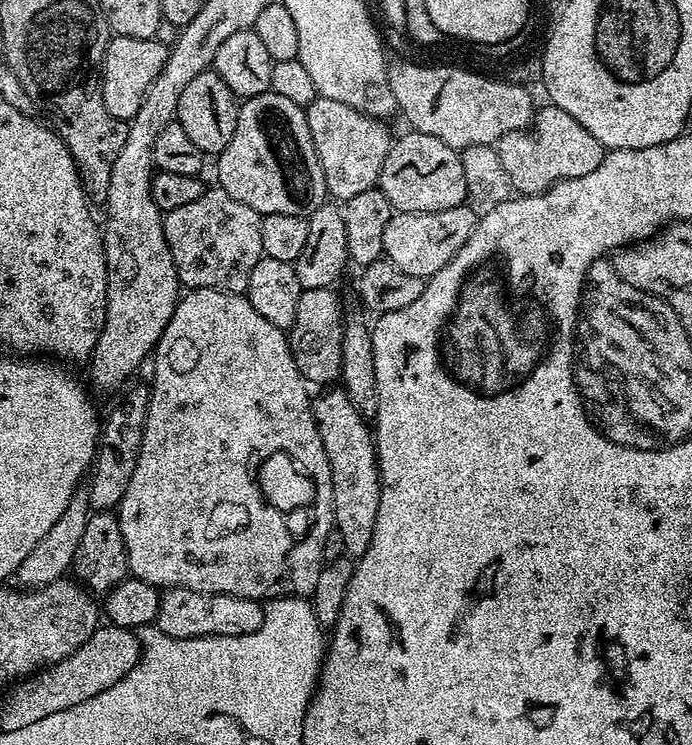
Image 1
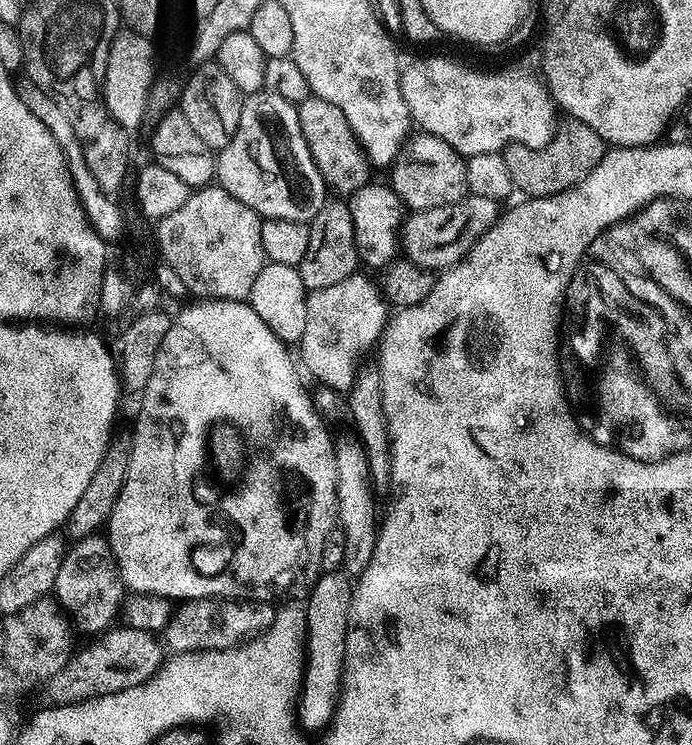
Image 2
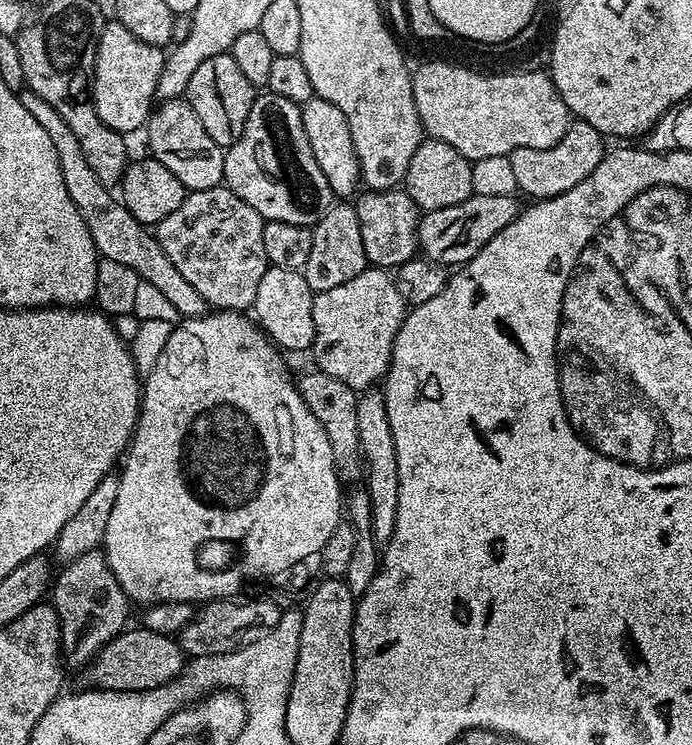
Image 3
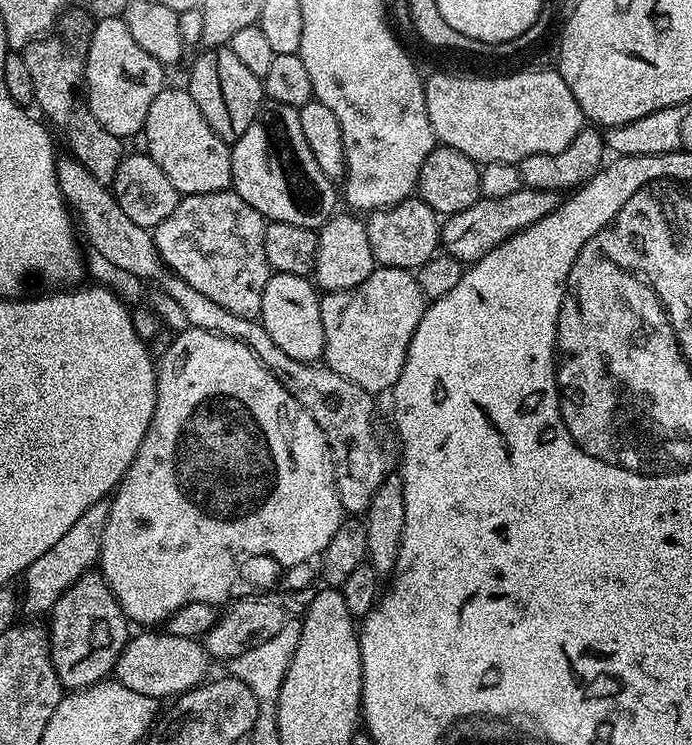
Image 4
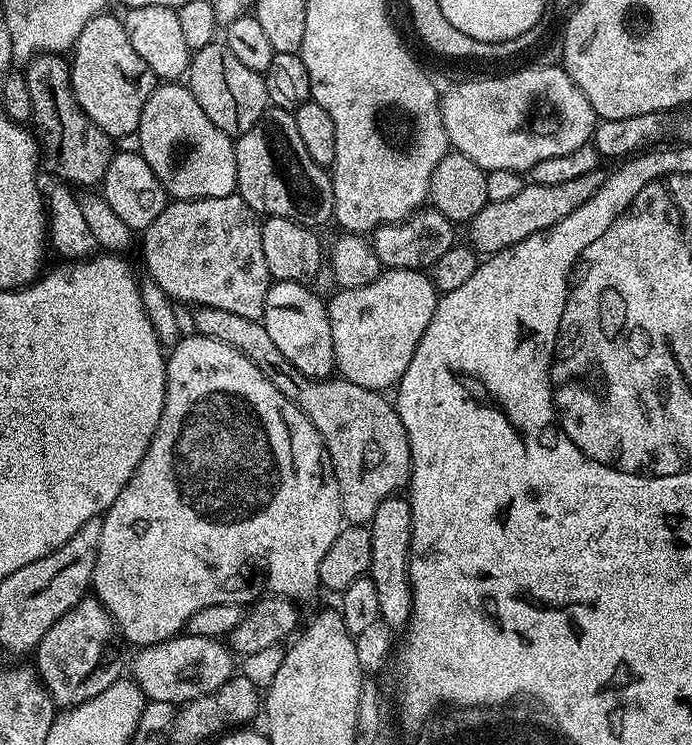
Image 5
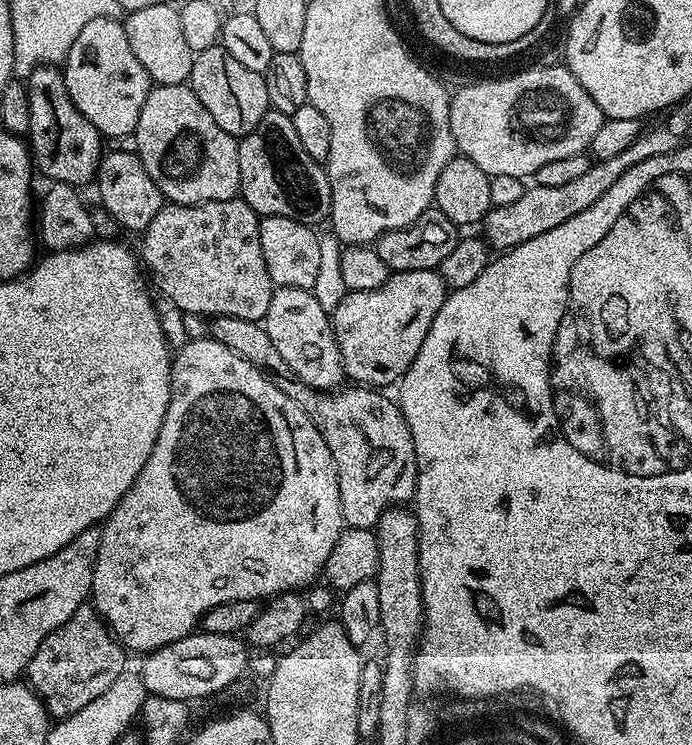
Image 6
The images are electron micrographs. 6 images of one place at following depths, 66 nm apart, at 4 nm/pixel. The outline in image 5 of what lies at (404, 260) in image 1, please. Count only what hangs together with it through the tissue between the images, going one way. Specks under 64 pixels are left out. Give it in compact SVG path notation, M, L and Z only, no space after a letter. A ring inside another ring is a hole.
M603 167L590 170L590 174L581 174L570 182L558 182L555 186L542 186L541 184L525 183L522 190L518 190L515 198L503 202L489 200L487 206L478 210L474 218L467 225L471 247L480 254L501 252L526 238L530 234L538 234L566 218L566 214L574 214L578 206L590 202L594 194L603 186L606 172Z

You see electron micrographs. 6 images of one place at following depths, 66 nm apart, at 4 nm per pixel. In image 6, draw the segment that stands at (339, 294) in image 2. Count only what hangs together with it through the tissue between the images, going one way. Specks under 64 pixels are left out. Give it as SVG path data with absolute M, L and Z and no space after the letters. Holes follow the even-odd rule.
M406 270L391 273L388 281L374 290L345 294L342 302L338 302L338 306L330 314L338 350L342 354L345 377L357 385L377 390L387 389L387 384L395 385L403 380L414 358L418 358L418 350L422 350L422 342L426 342L426 334L434 322L434 314L442 310L442 302L447 298L449 291L439 271Z

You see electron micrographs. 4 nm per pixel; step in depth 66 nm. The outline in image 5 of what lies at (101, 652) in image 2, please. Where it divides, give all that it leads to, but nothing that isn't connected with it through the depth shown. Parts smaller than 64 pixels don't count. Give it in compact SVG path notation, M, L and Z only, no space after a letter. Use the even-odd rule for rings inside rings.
M187 634L173 636L166 642L151 644L137 651L136 661L131 661L130 672L140 691L149 701L168 702L183 706L211 692L216 692L234 675L234 656L223 643L210 637L192 637Z

